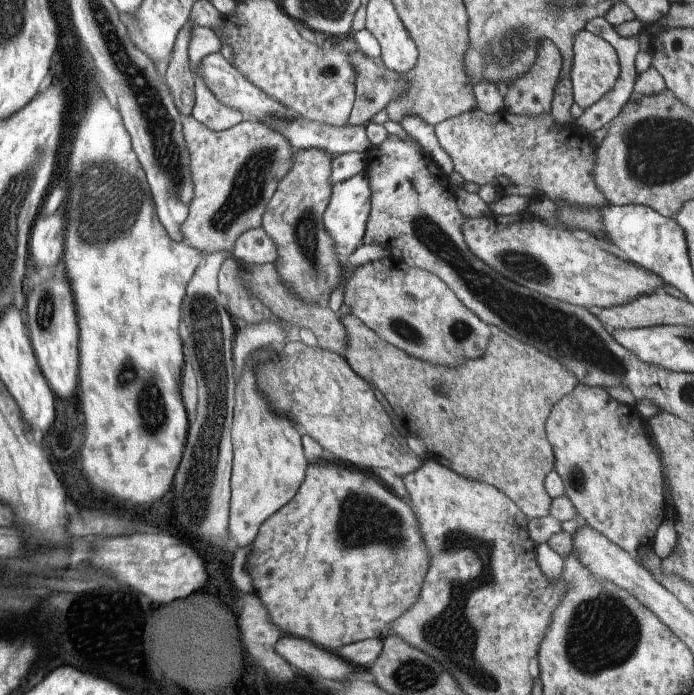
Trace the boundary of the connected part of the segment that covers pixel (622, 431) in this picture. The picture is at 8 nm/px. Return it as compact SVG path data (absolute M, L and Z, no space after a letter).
M577 384L551 407L544 427L548 445L553 451L553 470L563 483L564 495L576 514L594 531L630 555L640 547L649 548L657 527L663 522L665 502L660 458L655 450L651 450L646 421L635 406L619 404L603 387Z

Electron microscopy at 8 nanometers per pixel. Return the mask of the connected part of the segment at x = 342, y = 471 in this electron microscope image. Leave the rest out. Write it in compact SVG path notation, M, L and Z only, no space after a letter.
M307 463L305 469L305 478L299 486L299 490L295 492L293 498L283 506L278 508L277 512L273 512L271 516L265 519L257 530L254 540L251 543L251 554L247 560L247 574L251 578L250 582L256 596L261 604L265 606L271 622L285 634L293 634L299 638L305 638L309 642L313 642L315 646L321 646L323 650L336 653L338 649L347 644L351 644L363 639L378 638L383 640L390 634L389 627L393 620L397 620L403 612L409 610L415 602L417 596L421 592L421 585L427 570L430 570L431 556L423 544L415 514L411 512L410 505L405 504L399 498L395 498L393 494L389 494L385 490L385 486L381 486L373 476L367 476L364 471L353 472L351 468L343 468L337 464L316 464Z

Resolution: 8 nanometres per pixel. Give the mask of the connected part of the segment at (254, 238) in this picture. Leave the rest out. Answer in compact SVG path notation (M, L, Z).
M261 225L240 234L230 252L239 262L250 264L272 263L276 257L275 244Z

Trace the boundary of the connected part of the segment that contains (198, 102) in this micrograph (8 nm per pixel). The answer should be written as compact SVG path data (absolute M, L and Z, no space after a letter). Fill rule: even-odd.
M194 76L194 102L190 115L207 130L222 131L242 121L242 116L217 102L217 98L203 86L203 80Z

